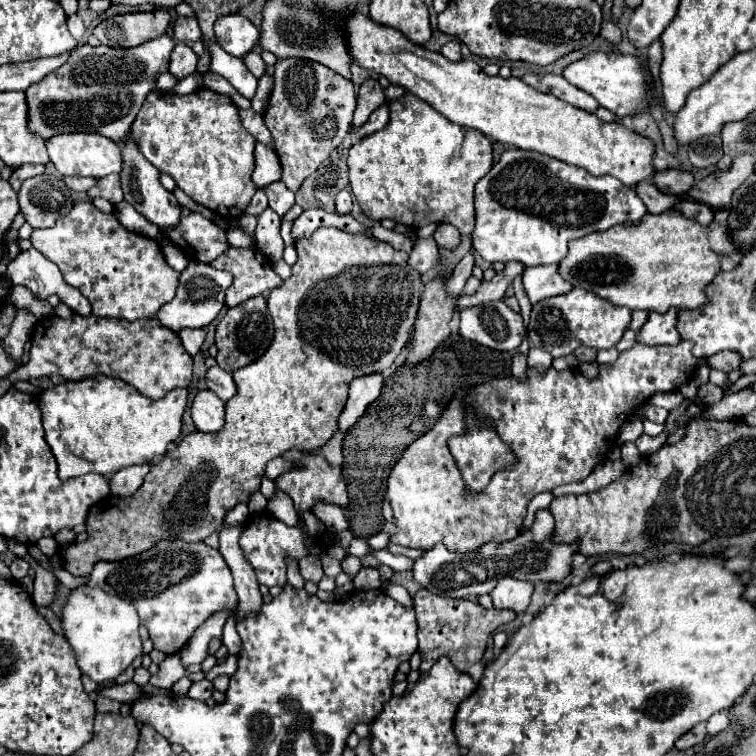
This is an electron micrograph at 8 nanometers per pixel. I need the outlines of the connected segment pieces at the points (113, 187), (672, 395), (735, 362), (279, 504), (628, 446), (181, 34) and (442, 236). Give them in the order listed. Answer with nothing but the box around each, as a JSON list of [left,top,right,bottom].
[[88,176,122,204],[648,392,684,412],[706,350,742,374],[268,490,298,526],[622,442,640,466],[172,16,202,44],[434,224,460,250]]

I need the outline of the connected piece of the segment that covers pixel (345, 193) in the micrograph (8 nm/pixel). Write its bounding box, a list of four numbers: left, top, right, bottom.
[336,188,352,214]

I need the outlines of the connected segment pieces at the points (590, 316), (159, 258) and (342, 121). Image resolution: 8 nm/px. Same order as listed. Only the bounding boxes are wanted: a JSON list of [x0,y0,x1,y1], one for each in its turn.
[[528,288,632,358],[30,202,180,322],[264,60,356,192]]

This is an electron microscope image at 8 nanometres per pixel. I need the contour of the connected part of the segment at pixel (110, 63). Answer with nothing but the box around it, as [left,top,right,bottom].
[26,36,172,144]

